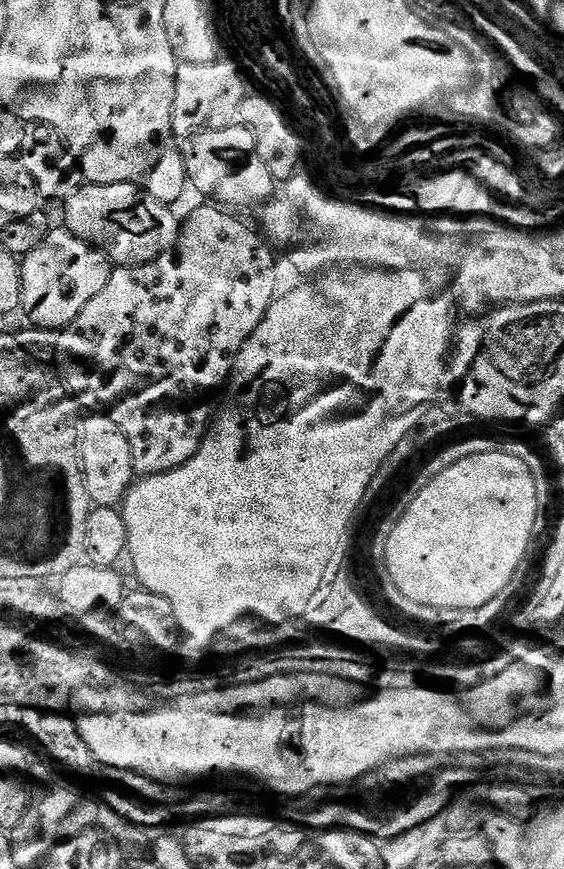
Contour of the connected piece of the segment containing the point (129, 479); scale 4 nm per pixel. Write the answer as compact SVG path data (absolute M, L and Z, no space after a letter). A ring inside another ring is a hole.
M88 414L80 421L80 471L84 474L86 494L90 494L97 508L115 508L123 505L124 496L137 479L130 442L117 424L103 414Z

